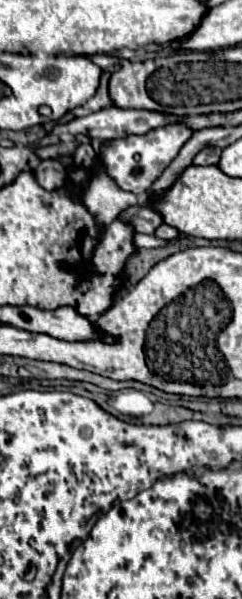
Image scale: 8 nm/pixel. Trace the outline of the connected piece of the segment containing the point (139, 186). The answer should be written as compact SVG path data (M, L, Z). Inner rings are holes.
M170 124L164 128L150 130L144 136L126 136L120 140L104 142L100 158L102 158L102 164L106 166L108 174L116 180L116 184L122 190L130 190L134 194L144 194L156 182L156 178L164 172L164 168L176 158L178 150L190 136L192 136L192 130L188 126ZM136 168L140 168L140 174L134 174Z

